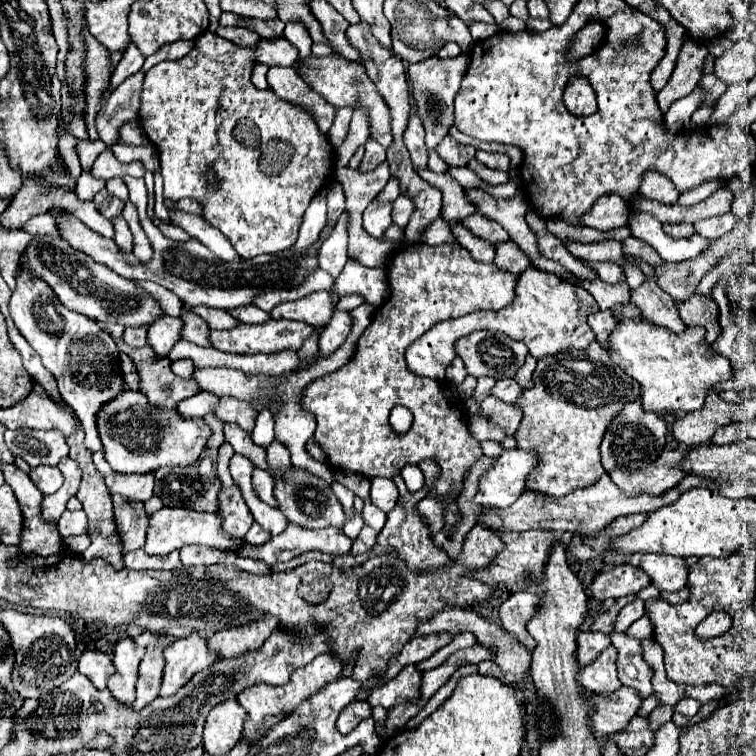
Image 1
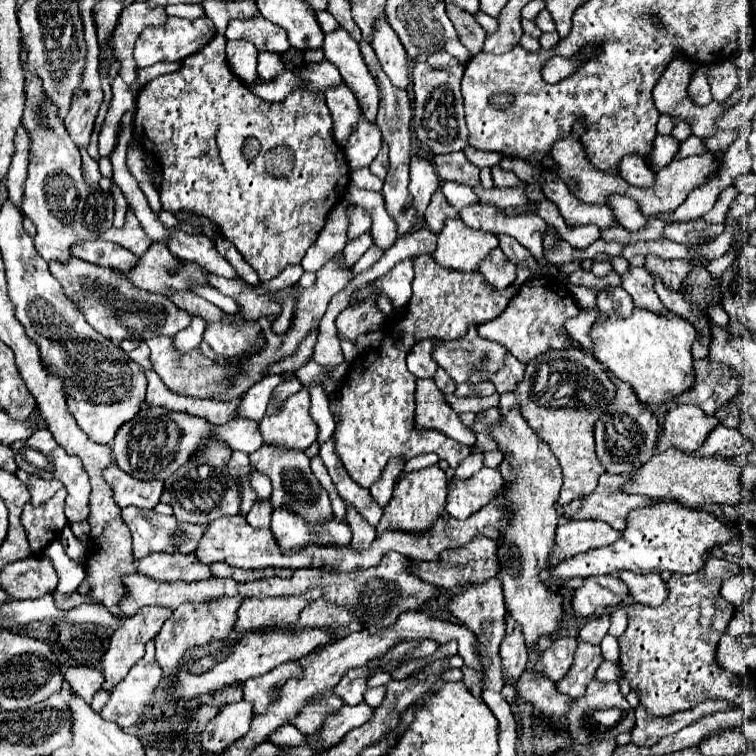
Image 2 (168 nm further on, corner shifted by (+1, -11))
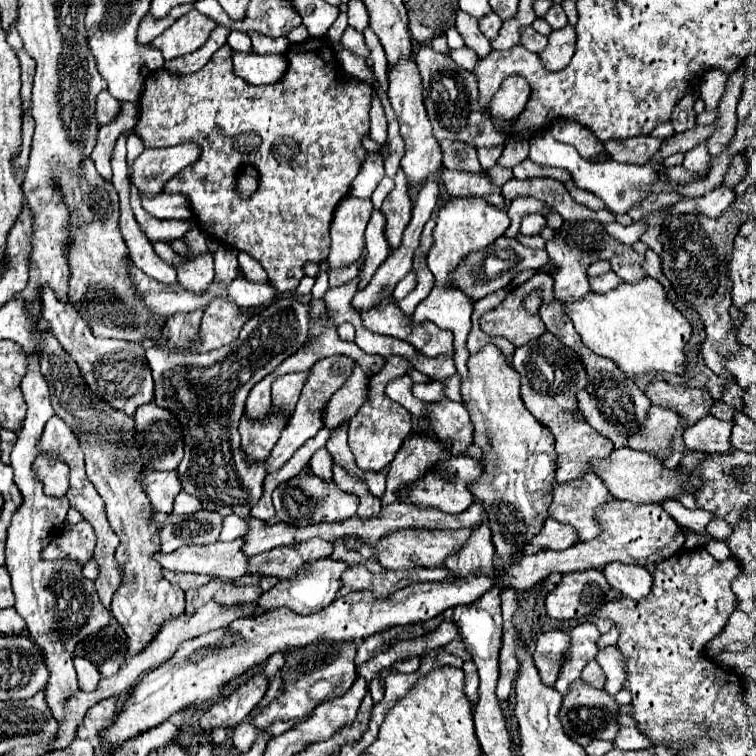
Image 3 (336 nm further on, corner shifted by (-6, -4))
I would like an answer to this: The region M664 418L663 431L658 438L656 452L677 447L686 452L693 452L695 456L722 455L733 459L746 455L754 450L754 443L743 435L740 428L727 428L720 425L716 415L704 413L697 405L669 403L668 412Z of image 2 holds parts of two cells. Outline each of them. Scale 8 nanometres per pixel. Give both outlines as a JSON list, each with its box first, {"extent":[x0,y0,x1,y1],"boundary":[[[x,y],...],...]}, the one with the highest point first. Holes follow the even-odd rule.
[{"extent":[656,403,720,452],"boundary":[[[669,403],[666,414],[656,452],[673,447],[686,452],[696,452],[703,446],[709,433],[720,425],[716,415],[704,413],[697,405]]]},{"extent":[695,425,754,459],"boundary":[[[717,425],[713,432],[709,433],[705,443],[696,452],[695,456],[722,455],[733,459],[740,455],[746,455],[754,450],[754,443],[743,435],[740,428],[727,428]]]}]

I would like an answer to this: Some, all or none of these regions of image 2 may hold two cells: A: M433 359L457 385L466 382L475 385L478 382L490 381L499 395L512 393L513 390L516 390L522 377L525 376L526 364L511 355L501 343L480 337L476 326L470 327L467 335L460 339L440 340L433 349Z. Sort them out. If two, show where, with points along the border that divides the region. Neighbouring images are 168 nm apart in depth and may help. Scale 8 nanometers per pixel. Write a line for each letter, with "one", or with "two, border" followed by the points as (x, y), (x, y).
A: two, border (509, 353), (498, 371), (489, 373), (473, 370), (468, 375), (468, 381)

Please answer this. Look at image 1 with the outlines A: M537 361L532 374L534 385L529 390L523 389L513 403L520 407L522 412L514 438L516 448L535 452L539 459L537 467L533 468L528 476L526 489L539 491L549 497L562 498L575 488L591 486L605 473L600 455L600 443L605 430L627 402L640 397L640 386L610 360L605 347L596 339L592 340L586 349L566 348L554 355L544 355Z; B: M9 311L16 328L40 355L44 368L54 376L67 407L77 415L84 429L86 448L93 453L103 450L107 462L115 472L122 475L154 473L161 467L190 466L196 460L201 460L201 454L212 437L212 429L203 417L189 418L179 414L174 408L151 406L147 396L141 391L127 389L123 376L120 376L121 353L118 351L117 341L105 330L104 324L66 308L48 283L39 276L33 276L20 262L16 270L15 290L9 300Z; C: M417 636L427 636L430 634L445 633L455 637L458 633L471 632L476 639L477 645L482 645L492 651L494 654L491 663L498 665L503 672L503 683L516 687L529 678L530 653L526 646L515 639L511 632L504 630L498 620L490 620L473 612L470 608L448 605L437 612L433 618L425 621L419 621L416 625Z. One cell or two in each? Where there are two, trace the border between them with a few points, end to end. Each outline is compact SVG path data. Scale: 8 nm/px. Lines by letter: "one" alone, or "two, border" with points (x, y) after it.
A: one
B: two, border (126, 388), (109, 400), (96, 415), (98, 438), (103, 449)
C: one

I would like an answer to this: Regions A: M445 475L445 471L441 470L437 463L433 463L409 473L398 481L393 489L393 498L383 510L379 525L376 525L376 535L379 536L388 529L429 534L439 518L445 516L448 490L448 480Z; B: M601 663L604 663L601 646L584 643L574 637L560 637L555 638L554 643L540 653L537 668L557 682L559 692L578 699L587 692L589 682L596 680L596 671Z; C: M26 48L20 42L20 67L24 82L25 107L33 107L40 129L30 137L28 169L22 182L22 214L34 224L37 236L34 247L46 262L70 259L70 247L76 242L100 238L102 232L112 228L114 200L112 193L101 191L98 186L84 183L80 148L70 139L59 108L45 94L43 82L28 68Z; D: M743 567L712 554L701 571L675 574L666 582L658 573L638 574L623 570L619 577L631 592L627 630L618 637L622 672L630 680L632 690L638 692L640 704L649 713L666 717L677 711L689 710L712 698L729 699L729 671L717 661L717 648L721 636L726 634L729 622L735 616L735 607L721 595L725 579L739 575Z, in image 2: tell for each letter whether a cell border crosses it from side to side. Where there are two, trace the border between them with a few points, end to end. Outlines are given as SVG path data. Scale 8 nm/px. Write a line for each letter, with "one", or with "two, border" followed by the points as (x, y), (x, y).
A: one
B: two, border (578, 640), (573, 662), (558, 682)
C: one
D: two, border (667, 582), (668, 596), (658, 606), (632, 602)

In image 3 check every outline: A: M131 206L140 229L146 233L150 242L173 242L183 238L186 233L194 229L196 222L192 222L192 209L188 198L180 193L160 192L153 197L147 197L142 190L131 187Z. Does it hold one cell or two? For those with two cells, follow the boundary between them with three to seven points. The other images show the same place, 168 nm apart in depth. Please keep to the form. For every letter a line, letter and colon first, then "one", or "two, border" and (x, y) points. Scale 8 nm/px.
A: two, border (140, 190), (138, 192), (140, 206), (149, 214), (156, 218), (190, 219)

